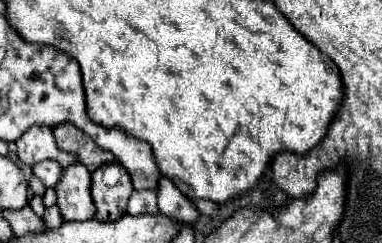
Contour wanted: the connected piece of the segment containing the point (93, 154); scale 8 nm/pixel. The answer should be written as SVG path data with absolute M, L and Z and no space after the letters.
M59 123L57 127L53 127L53 135L55 135L55 143L61 151L69 151L75 153L79 157L79 161L89 169L95 171L97 167L115 161L113 153L101 149L85 131L77 129L71 123Z

